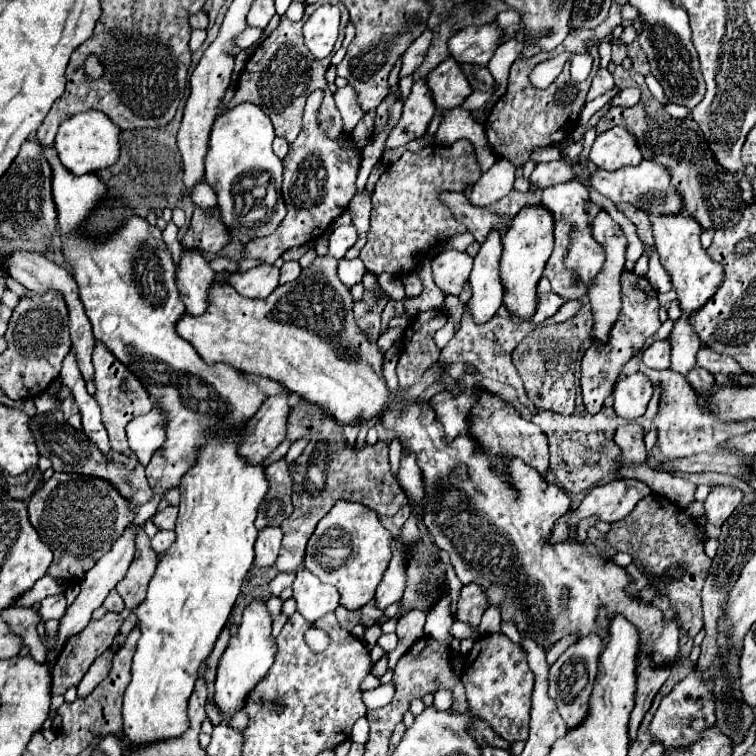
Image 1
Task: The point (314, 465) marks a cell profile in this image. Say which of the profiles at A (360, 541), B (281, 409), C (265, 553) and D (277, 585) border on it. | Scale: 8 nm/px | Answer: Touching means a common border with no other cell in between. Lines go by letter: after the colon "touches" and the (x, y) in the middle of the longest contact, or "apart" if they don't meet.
A: touches (328, 512)
B: touches (286, 425)
C: touches (280, 544)
D: touches (287, 572)

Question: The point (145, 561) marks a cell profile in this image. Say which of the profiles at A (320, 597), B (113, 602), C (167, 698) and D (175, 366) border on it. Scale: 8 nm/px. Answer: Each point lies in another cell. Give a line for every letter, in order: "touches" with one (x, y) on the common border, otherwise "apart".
A: apart
B: touches (120, 597)
C: touches (148, 584)
D: touches (133, 557)

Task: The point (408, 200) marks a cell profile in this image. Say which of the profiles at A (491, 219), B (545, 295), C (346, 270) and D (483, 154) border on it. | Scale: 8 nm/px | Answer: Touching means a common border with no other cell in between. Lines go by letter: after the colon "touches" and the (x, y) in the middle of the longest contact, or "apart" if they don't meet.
A: touches (450, 208)
B: apart
C: touches (363, 262)
D: touches (477, 160)

